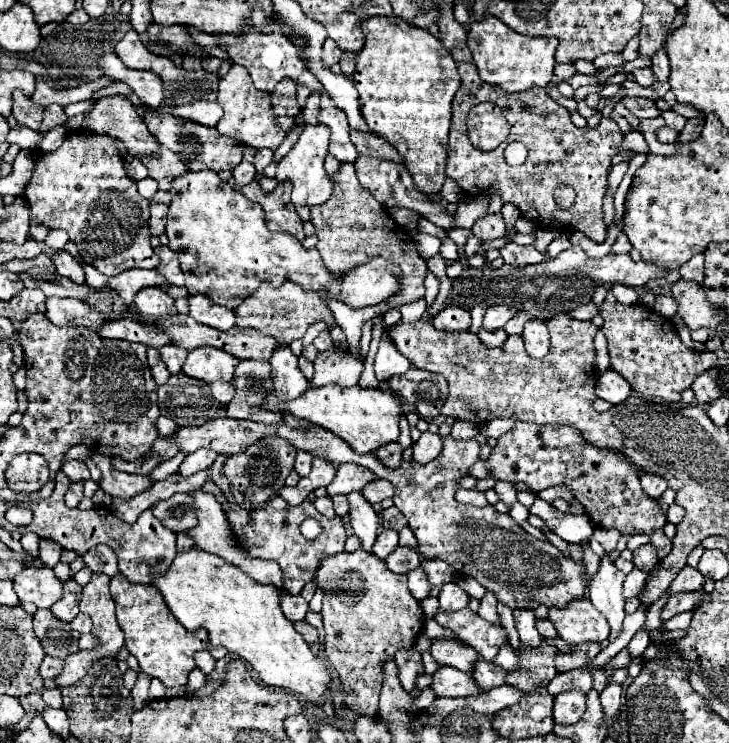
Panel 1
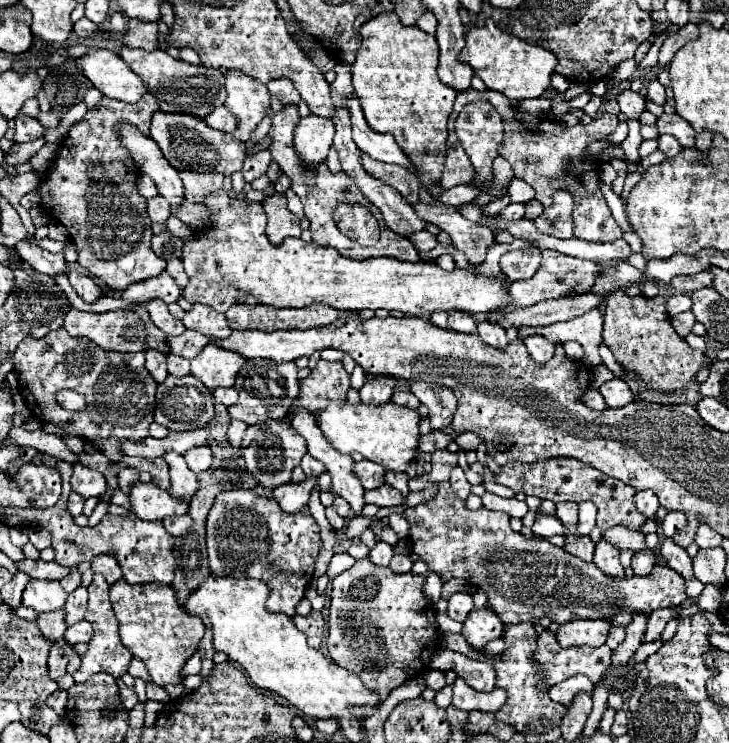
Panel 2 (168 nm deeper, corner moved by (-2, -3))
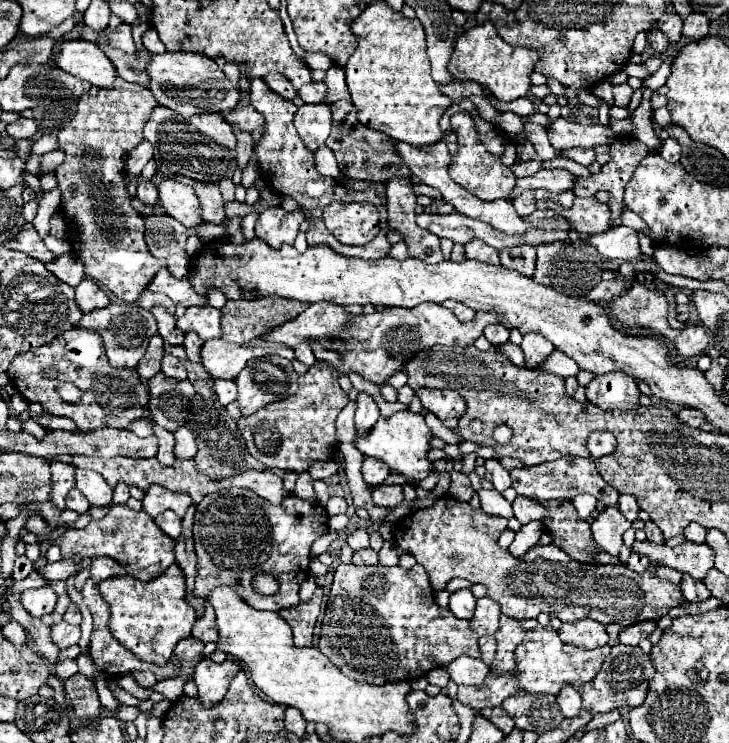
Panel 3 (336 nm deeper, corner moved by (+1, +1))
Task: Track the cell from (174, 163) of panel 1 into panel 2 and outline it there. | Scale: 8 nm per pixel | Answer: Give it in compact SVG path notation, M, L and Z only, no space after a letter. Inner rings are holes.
M183 170L179 172L183 186L185 186L185 196L191 202L203 202L203 196L209 192L217 192L223 186L223 176L217 172L189 172Z

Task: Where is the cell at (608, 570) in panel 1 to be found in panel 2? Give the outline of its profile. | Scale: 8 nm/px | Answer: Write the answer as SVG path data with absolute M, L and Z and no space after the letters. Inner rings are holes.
M601 540L597 546L595 546L595 560L593 560L599 570L613 578L613 580L623 580L625 578L625 572L623 572L623 566L619 562L619 550L613 548L611 544L607 544L605 540Z

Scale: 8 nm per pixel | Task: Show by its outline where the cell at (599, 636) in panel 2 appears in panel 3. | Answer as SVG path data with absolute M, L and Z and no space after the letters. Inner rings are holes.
M590 618L578 620L574 624L562 624L558 634L560 634L562 642L584 648L584 650L594 650L594 648L608 644L606 628Z

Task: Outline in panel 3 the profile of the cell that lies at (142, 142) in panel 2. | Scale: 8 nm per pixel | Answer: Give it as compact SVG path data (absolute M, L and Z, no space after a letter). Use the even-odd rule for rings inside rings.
M164 180L158 188L160 204L168 216L176 218L186 228L196 228L202 224L200 202L194 194L194 188L178 184L176 180Z

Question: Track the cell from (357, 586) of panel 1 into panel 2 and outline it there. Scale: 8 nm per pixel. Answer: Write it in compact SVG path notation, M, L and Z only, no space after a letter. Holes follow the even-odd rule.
M357 560L349 570L333 578L331 608L329 608L329 638L327 650L335 664L357 674L365 688L377 692L383 702L391 690L405 684L413 676L429 670L431 652L439 646L433 604L423 596L423 576L393 574L391 568L373 564L371 560Z

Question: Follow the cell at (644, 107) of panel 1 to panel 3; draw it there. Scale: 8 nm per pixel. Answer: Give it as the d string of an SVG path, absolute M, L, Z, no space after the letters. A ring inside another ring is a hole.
M620 84L612 88L614 92L614 104L616 106L628 106L630 104L630 96L632 96L632 88L628 84Z

